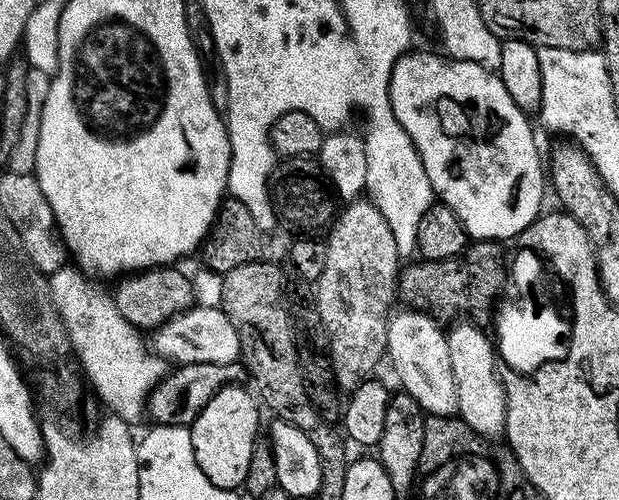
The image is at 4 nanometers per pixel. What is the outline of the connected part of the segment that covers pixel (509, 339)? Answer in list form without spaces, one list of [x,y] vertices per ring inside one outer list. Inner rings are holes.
[[[523,247],[518,251],[513,259],[511,256],[508,265],[510,283],[519,289],[518,297],[514,301],[501,300],[494,313],[496,351],[499,360],[503,364],[505,362],[511,372],[519,373],[520,376],[531,376],[549,361],[560,361],[568,357],[572,342],[572,325],[565,316],[563,318],[548,305],[548,273],[540,255],[533,249]]]

